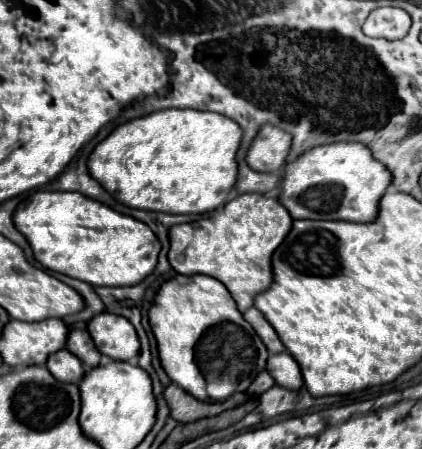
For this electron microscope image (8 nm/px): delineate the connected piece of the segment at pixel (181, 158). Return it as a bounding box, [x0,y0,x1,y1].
[88,109,242,213]

